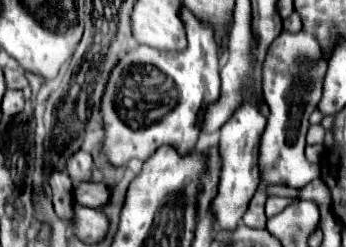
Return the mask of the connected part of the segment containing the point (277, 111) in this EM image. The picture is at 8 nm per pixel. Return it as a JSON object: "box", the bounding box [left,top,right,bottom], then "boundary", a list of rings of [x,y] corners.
{"box":[242,29,328,229],"boundary":[[[304,29],[298,33],[282,31],[278,39],[272,43],[264,63],[264,101],[270,109],[270,115],[260,139],[262,183],[242,217],[244,225],[256,229],[266,227],[264,189],[268,183],[286,183],[290,187],[304,187],[308,181],[320,175],[318,165],[310,165],[304,159],[304,147],[306,147],[306,133],[310,127],[310,115],[318,109],[318,101],[322,97],[326,69],[328,69],[328,59],[320,41],[316,41],[316,37],[306,33]]]}

